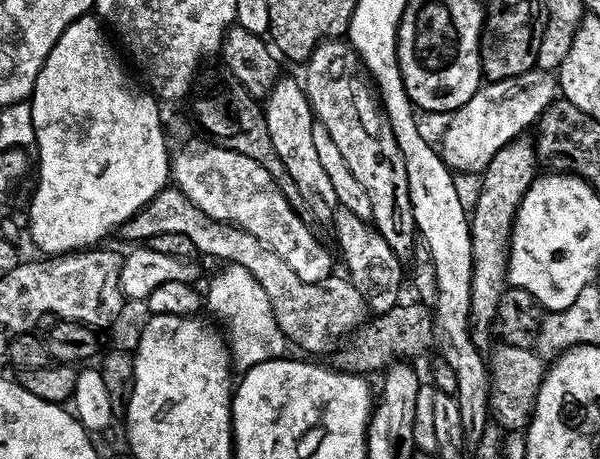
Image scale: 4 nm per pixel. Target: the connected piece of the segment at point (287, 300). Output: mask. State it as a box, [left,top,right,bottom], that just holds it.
[123,186,366,353]

